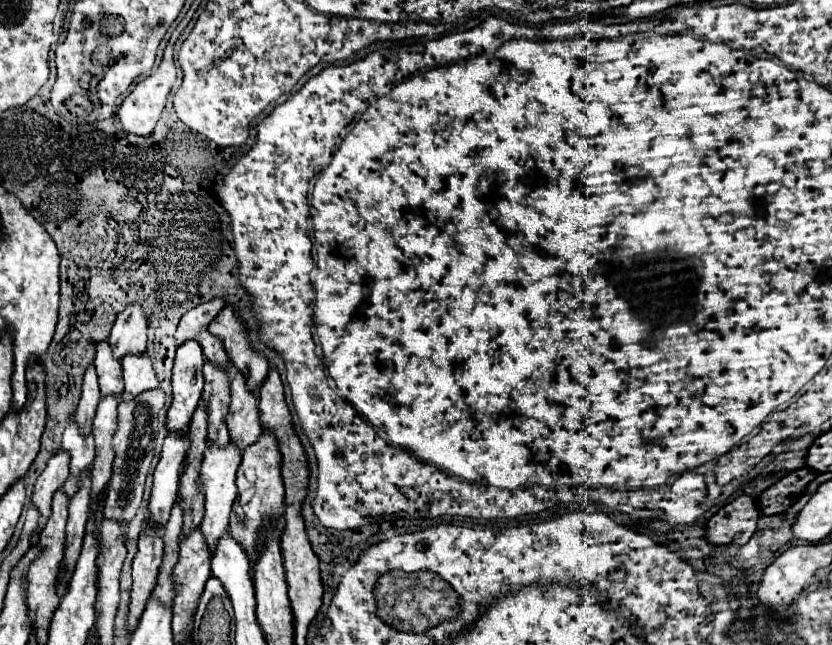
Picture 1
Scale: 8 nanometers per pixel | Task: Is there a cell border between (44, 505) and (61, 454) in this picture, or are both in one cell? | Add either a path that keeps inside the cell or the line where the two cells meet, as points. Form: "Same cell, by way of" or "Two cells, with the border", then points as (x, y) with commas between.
Same cell, by way of (49, 480)

